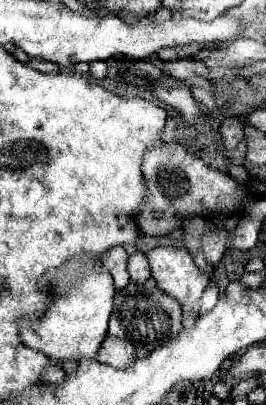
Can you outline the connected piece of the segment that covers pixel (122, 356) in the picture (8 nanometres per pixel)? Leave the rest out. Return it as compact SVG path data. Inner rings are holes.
M107 337L95 357L95 361L113 365L113 367L127 367L135 359L135 347L125 339Z

